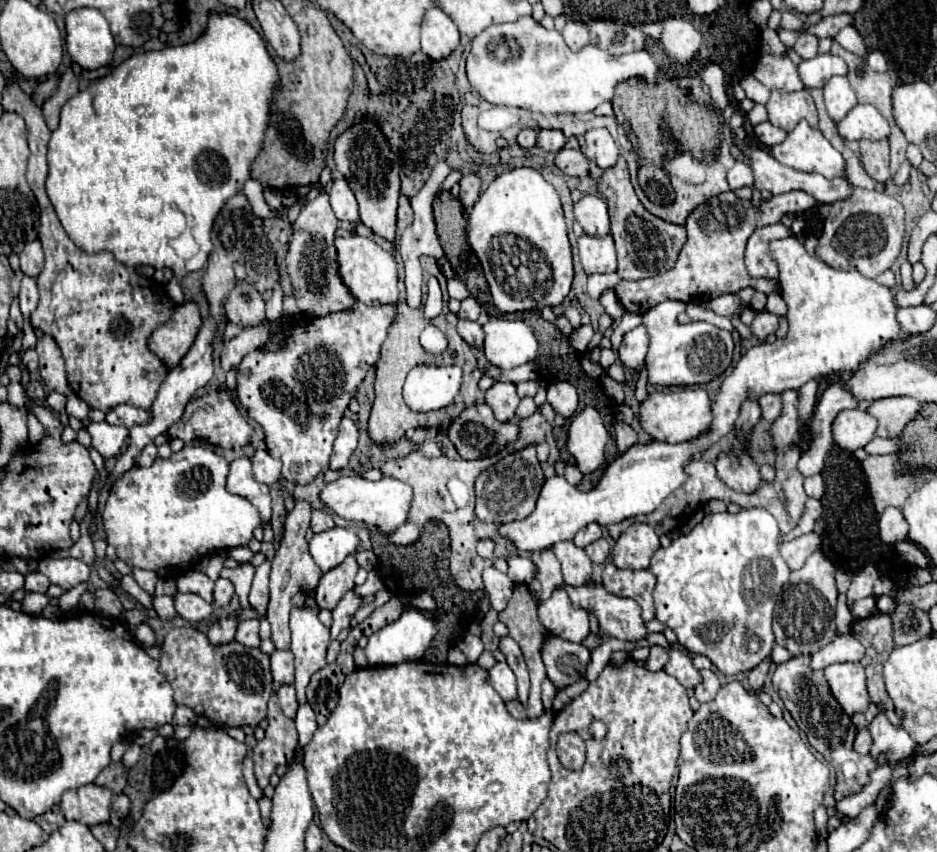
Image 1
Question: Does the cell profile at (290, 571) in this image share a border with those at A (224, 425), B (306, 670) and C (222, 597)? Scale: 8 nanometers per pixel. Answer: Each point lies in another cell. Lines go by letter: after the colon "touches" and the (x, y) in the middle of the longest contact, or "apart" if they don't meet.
A: apart
B: touches (288, 622)
C: apart

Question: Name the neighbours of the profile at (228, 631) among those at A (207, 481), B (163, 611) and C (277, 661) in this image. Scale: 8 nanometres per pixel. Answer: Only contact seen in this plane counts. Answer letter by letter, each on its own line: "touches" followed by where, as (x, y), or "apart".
A: apart
B: apart
C: apart

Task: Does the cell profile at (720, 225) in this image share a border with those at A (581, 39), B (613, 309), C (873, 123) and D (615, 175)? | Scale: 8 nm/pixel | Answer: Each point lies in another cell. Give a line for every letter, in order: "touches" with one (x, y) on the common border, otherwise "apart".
A: apart
B: touches (619, 300)
C: apart
D: touches (668, 269)

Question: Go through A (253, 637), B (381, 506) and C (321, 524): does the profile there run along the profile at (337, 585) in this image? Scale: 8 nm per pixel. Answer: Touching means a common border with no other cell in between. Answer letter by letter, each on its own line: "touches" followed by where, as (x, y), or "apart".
A: apart
B: apart
C: apart

